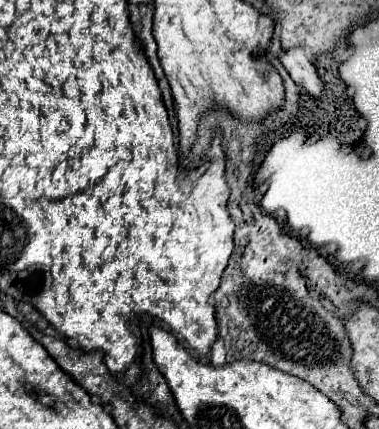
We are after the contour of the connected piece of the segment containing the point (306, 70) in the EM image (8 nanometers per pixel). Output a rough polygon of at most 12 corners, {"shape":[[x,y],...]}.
{"shape":[[301,47],[281,55],[291,79],[311,97],[321,97],[323,81]]}

